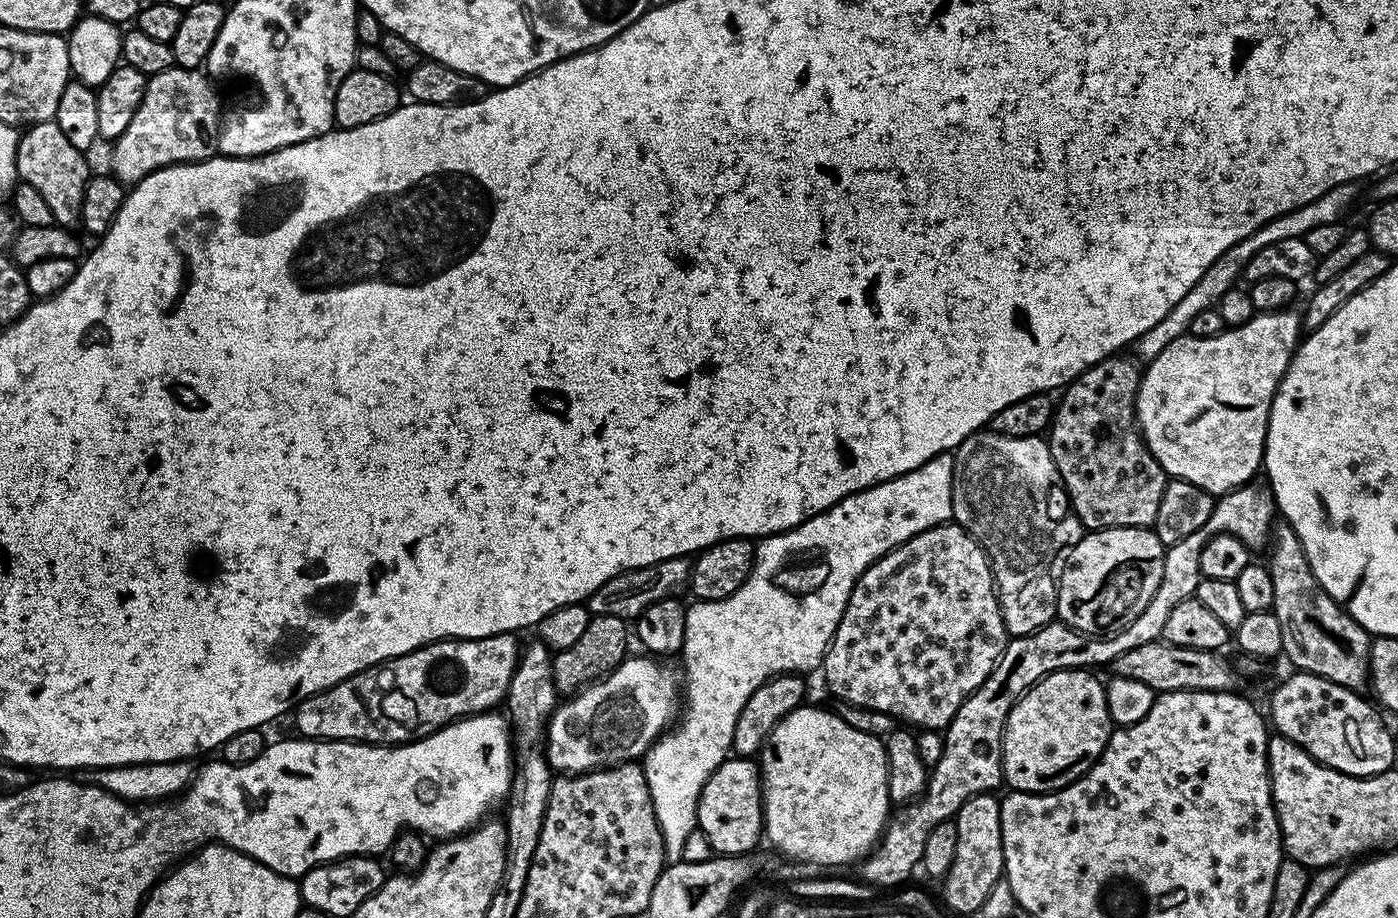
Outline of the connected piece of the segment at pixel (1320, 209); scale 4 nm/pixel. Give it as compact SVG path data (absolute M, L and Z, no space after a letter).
M1355 183L1334 186L1334 190L1322 194L1314 202L1290 210L1286 214L1266 222L1258 230L1254 230L1254 234L1242 238L1242 242L1234 242L1234 246L1230 246L1230 250L1226 250L1226 254L1217 258L1208 267L1206 274L1202 274L1202 278L1198 278L1198 282L1194 282L1194 286L1190 286L1190 290L1186 290L1186 295L1168 311L1166 318L1162 318L1162 322L1154 322L1154 326L1150 326L1150 330L1146 330L1146 334L1142 334L1140 339L1135 341L1134 349L1136 348L1137 352L1135 355L1144 362L1153 360L1155 356L1162 354L1162 350L1166 350L1166 346L1170 346L1170 342L1174 342L1174 338L1185 335L1194 314L1199 314L1201 310L1207 308L1217 307L1222 294L1226 294L1226 290L1233 288L1241 279L1246 262L1250 258L1254 258L1254 254L1258 254L1258 250L1271 246L1274 242L1283 242L1286 238L1304 237L1310 230L1314 230L1314 226L1337 223L1341 219L1340 215L1355 202L1356 188Z

